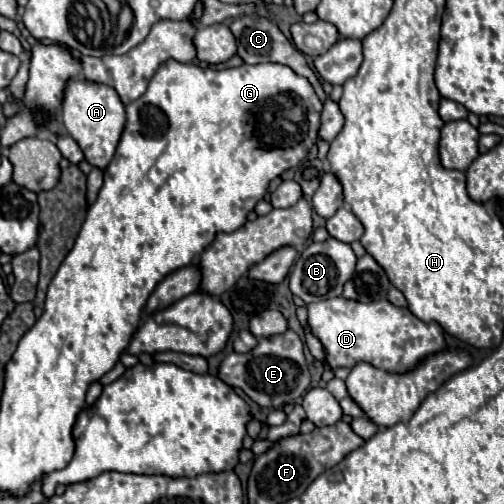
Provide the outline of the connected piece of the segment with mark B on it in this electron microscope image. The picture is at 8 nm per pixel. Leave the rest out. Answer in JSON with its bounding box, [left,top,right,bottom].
[290,237,356,305]

